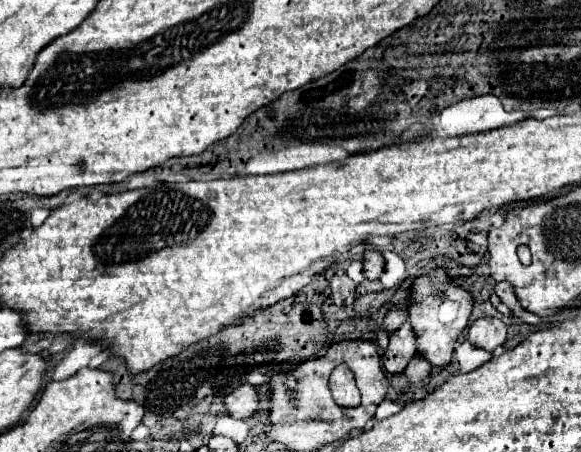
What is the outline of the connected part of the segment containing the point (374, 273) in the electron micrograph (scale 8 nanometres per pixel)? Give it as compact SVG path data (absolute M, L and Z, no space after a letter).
M365 251L363 271L365 271L367 279L379 279L383 267L385 267L385 259L381 257L379 251Z

